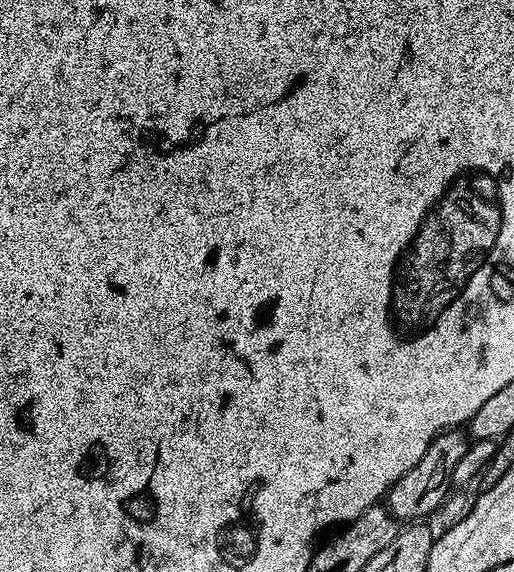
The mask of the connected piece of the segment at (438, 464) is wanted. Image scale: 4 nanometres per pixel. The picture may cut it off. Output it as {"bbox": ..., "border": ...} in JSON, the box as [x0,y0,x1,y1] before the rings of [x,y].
{"bbox":[386,428,470,524],"border":[[[456,428],[440,433],[430,444],[430,448],[426,448],[426,456],[422,456],[422,460],[418,460],[418,464],[414,464],[414,468],[410,468],[406,476],[402,476],[388,489],[386,495],[388,511],[401,523],[412,524],[417,520],[427,519],[449,495],[454,467],[458,465],[458,460],[462,460],[462,456],[466,456],[470,445],[469,439],[460,433],[461,431]]]}

